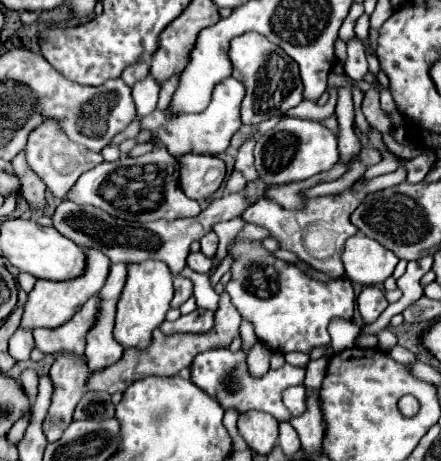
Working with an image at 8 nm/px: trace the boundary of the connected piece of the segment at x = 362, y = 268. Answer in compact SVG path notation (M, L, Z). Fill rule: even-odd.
M356 234L346 242L342 262L346 268L346 276L352 282L376 286L382 284L388 276L392 276L398 258L394 252L390 252L376 240L364 234Z

